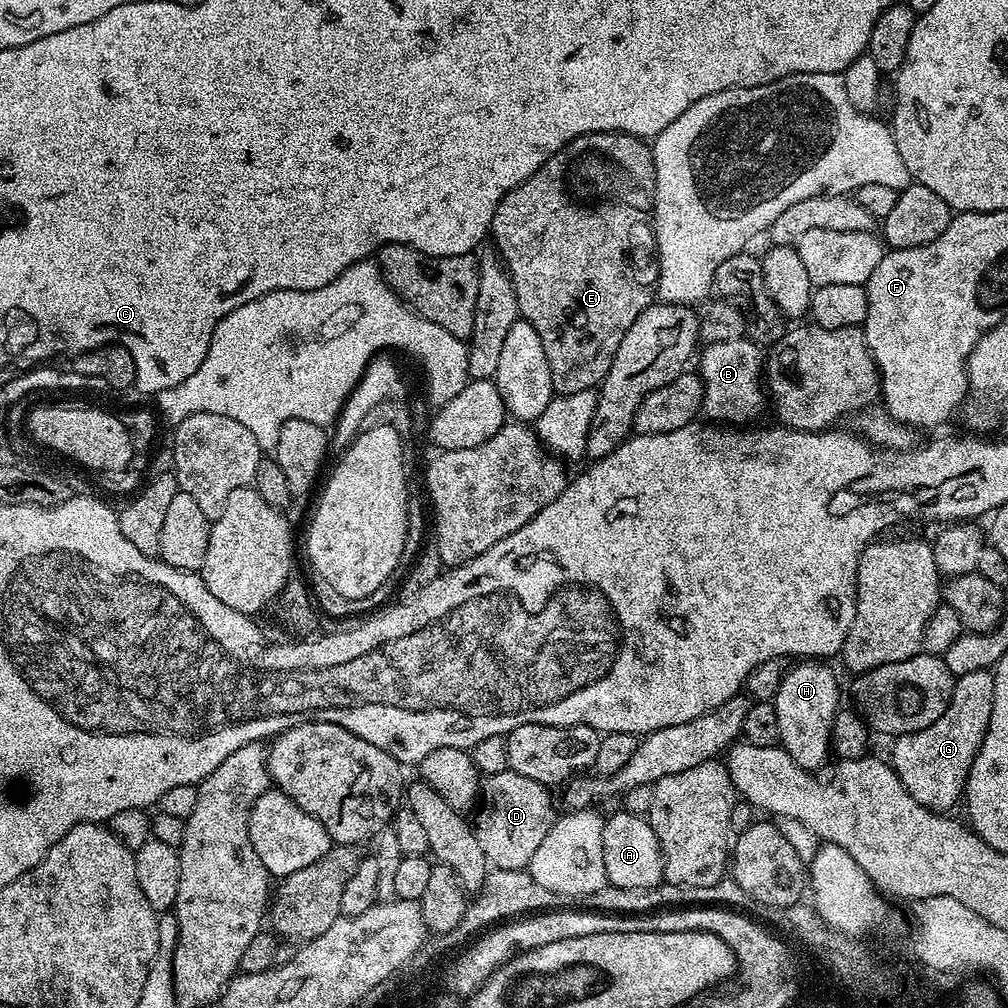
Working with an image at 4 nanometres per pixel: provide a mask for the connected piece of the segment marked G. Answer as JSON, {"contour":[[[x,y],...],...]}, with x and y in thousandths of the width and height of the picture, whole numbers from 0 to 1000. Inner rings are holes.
{"contour":[[[971,663],[963,669],[954,669],[947,672],[945,691],[938,707],[926,719],[919,720],[909,727],[901,727],[898,730],[888,731],[883,749],[885,763],[891,768],[894,776],[901,779],[901,787],[915,800],[919,800],[925,806],[934,808],[943,807],[948,797],[953,797],[956,790],[956,780],[960,777],[960,765],[970,748],[970,744],[976,735],[978,724],[982,720],[982,708],[986,704],[986,677],[987,670],[981,664]]]}

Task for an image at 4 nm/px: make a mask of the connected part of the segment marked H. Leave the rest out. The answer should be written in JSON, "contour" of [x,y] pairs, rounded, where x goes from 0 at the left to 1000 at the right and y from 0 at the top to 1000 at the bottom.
{"contour":[[[810,653],[787,658],[778,668],[768,695],[775,724],[774,738],[788,757],[803,764],[813,764],[810,762],[815,761],[821,754],[821,746],[823,750],[826,745],[825,721],[835,701],[833,679],[817,659],[820,658]]]}

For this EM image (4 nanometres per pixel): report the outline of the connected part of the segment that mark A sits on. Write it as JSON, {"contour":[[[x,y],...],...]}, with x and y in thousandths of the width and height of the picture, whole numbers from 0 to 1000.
{"contour":[[[612,804],[600,813],[597,823],[597,855],[601,855],[601,871],[608,881],[637,883],[660,876],[659,845],[649,823],[638,810]]]}

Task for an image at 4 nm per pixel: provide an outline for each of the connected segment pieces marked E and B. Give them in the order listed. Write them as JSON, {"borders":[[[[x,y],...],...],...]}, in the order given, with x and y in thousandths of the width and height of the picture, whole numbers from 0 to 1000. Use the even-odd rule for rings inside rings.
{"borders":[[[[583,131],[579,135],[569,137],[561,147],[554,149],[554,153],[547,155],[529,175],[522,177],[522,181],[497,193],[494,208],[488,217],[486,234],[487,237],[492,237],[492,246],[500,257],[499,265],[508,278],[517,314],[526,319],[526,323],[534,327],[534,335],[538,335],[538,347],[542,347],[549,390],[564,393],[573,391],[573,387],[588,387],[598,381],[599,372],[605,367],[609,351],[613,351],[613,343],[621,327],[625,327],[627,320],[649,300],[651,281],[655,278],[651,231],[645,221],[650,189],[651,166],[647,160],[647,149],[636,136],[627,135],[624,131]]],[[[745,335],[708,339],[698,341],[693,353],[692,372],[698,380],[697,412],[703,418],[717,419],[722,423],[741,422],[738,420],[753,411],[753,401],[760,397],[760,385],[756,380],[760,369],[760,353],[755,342]]]]}

